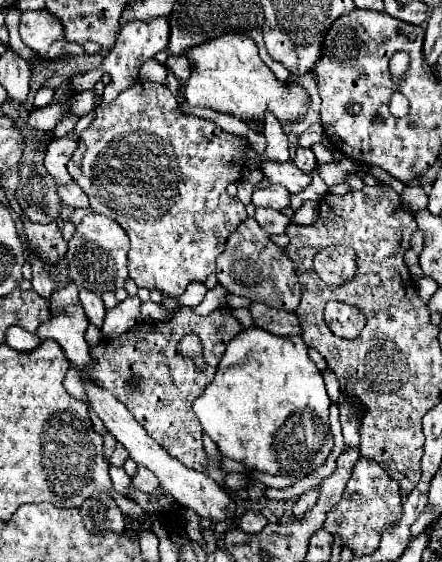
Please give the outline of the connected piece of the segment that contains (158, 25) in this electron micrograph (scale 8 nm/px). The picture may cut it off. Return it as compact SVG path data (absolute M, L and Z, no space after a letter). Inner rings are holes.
M158 17L158 19L150 19L150 21L130 21L120 29L116 45L110 49L110 53L102 61L104 71L108 71L112 75L112 83L106 85L104 95L102 95L104 101L114 101L120 91L128 89L130 85L134 85L138 81L138 71L140 71L142 63L152 59L158 51L166 49L168 31L170 29L168 29L166 17Z

